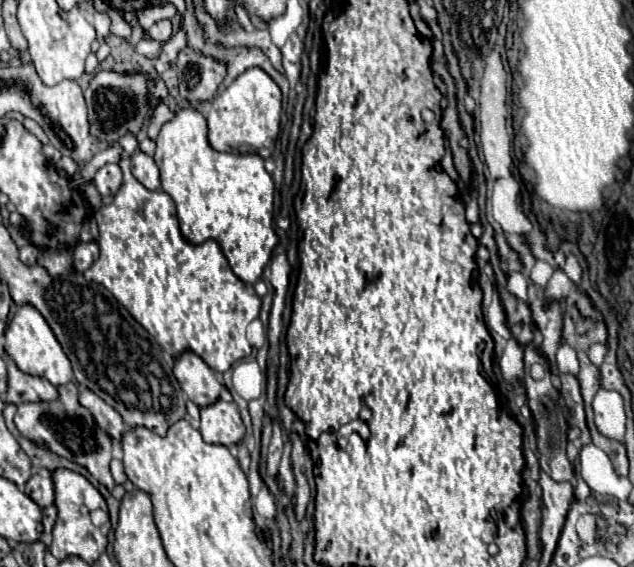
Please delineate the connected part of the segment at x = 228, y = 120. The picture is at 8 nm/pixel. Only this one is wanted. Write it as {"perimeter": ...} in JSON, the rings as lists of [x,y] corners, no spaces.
{"perimeter":[[[251,67],[241,73],[229,87],[215,95],[211,111],[207,115],[209,123],[209,143],[217,151],[231,153],[259,153],[267,159],[279,135],[279,117],[281,117],[281,89],[279,85],[261,69]]]}

